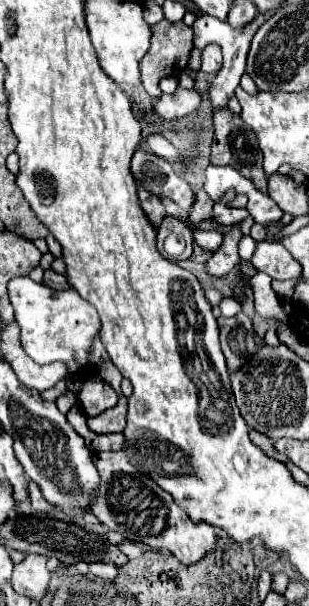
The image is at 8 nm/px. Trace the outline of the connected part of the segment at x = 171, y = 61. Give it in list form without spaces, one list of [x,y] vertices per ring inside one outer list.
[[[162,20],[152,26],[150,50],[140,62],[142,84],[150,96],[162,96],[162,90],[158,88],[160,80],[166,76],[180,76],[188,66],[188,58],[194,48],[192,34],[192,28],[182,20],[178,24]]]

